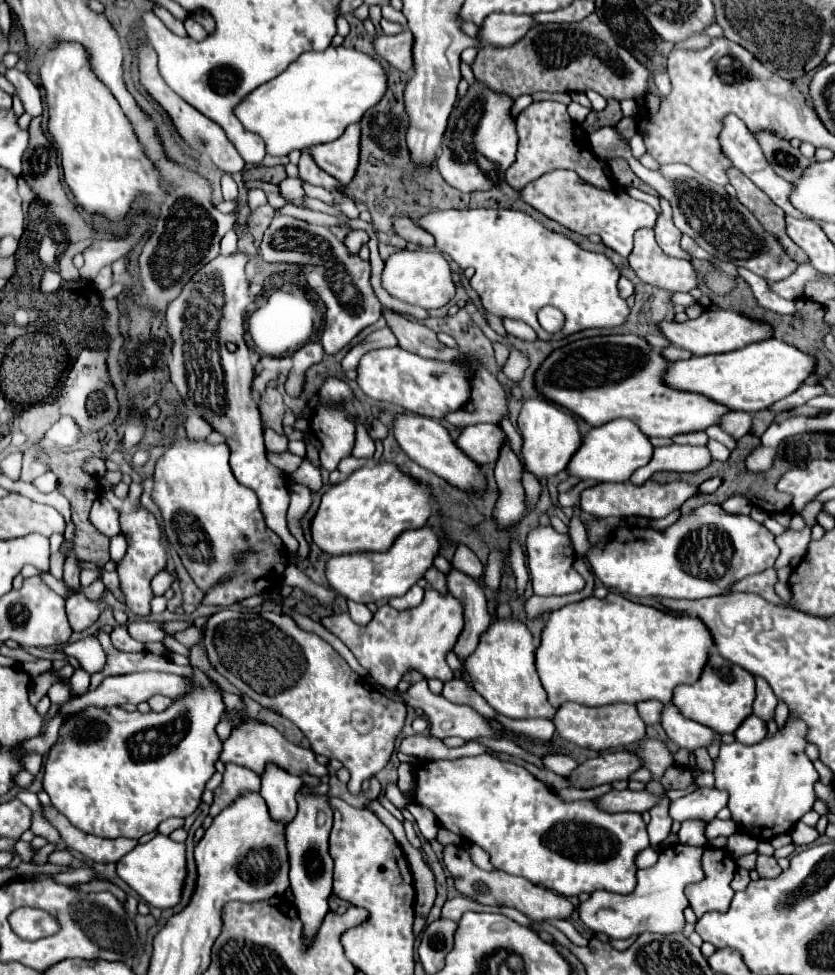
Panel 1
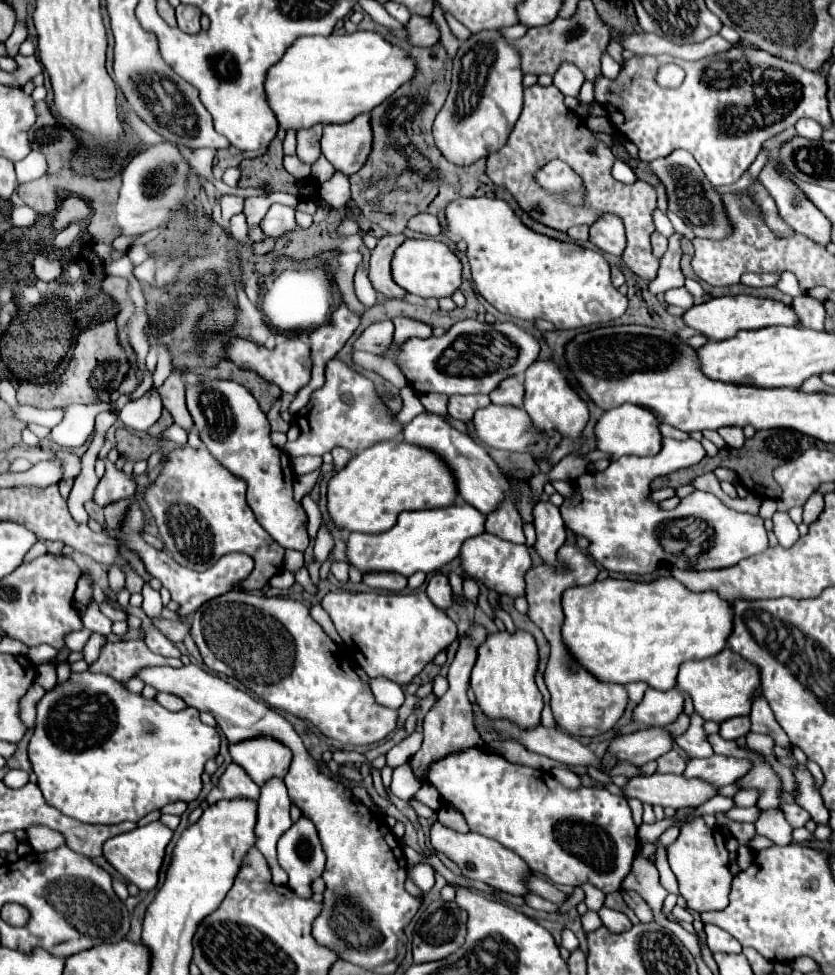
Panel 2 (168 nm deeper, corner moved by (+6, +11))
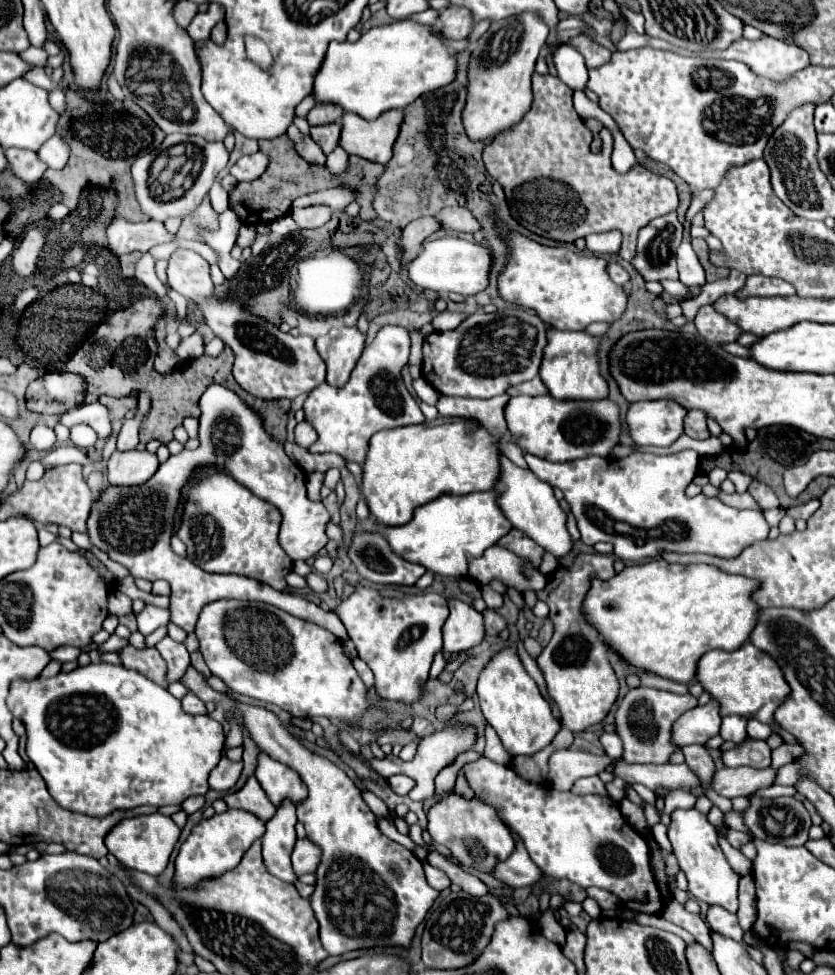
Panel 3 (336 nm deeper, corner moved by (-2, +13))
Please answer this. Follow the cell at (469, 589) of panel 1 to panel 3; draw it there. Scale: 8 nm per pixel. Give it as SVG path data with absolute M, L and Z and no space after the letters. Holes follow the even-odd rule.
M456 723L452 727L444 727L442 731L434 731L432 735L422 737L420 743L418 743L418 751L416 751L414 759L408 761L408 763L400 761L394 755L388 755L386 759L372 759L370 765L372 765L374 771L378 771L386 779L390 775L396 775L396 773L402 773L402 775L412 777L416 781L416 787L410 791L410 799L412 801L426 801L426 799L430 799L434 795L434 779L436 779L436 775L444 767L452 765L458 755L470 751L474 747L474 743L476 743L476 727L472 723Z

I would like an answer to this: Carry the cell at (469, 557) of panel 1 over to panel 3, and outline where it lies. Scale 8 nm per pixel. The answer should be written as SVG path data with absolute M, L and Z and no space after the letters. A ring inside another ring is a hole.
M484 585L481 587L482 598L487 604L487 609L497 608L497 604L504 603L503 595L494 591L489 585Z

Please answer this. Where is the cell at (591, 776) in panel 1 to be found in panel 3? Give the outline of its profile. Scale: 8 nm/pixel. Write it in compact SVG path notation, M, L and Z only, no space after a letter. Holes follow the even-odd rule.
M710 701L704 707L694 707L686 711L674 725L672 725L672 745L684 747L684 745L704 745L710 737L714 737L720 731L720 715L718 715L718 703Z

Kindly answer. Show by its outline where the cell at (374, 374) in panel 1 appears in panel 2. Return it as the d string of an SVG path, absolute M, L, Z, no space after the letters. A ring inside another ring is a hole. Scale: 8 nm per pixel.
M464 319L454 323L442 337L408 341L400 353L396 353L396 345L392 345L386 357L396 359L398 367L408 377L408 385L418 393L488 395L504 381L504 377L524 373L528 365L538 359L538 353L540 345L536 337L512 321L480 323L476 319Z

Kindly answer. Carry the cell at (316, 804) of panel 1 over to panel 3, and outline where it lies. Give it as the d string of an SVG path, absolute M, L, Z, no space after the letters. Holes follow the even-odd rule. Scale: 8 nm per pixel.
M298 839L296 847L292 851L292 867L296 875L304 873L314 873L316 867L320 865L320 847L316 847L310 839Z

